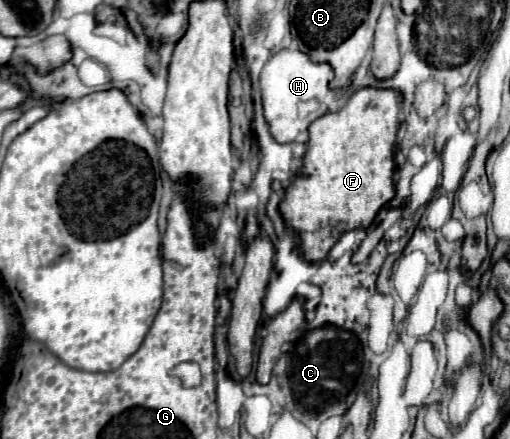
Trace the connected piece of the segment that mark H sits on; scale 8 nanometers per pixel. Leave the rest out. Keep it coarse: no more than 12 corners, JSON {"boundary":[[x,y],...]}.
{"boundary":[[283,48],[261,70],[265,118],[295,142],[343,108],[354,88],[329,86],[333,68]]}

